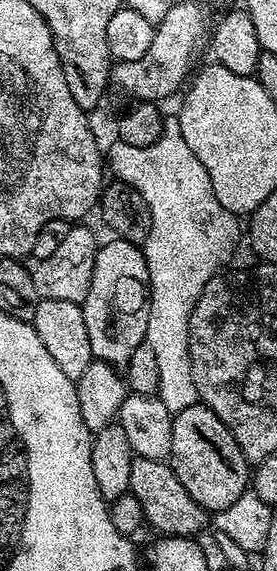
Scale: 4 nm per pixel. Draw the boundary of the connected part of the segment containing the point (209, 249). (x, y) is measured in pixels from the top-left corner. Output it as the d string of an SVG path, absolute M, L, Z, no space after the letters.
M167 116L163 120L163 135L153 144L149 144L145 148L133 148L133 144L125 144L124 142L112 141L111 158L109 154L109 170L111 170L118 181L129 184L147 199L147 209L151 211L151 227L147 233L147 239L141 243L141 249L147 267L149 268L149 280L151 281L151 315L149 316L149 328L145 341L153 347L153 352L157 355L157 368L161 371L161 380L159 381L159 393L157 397L161 400L161 404L165 404L165 408L169 408L169 412L174 416L185 412L185 408L196 405L199 402L199 393L197 392L197 384L193 381L193 368L189 364L189 320L193 308L197 304L197 300L205 292L205 284L209 284L209 280L214 278L216 274L224 269L223 266L231 258L231 253L235 250L235 245L239 242L239 222L240 219L236 215L230 214L225 208L221 208L221 200L217 200L217 196L213 192L213 184L209 180L209 172L205 172L205 164L201 164L201 160L197 160L197 156L193 156L193 148L189 148L189 144L185 144L185 136L181 136L181 128L179 127L178 117Z

